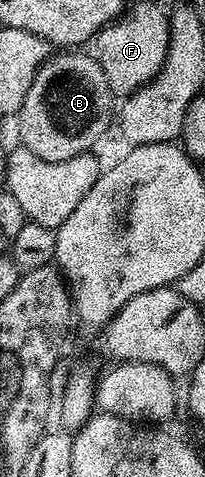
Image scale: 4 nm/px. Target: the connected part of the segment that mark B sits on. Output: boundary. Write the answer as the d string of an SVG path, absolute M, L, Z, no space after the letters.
M63 49L58 53L52 54L39 67L39 71L33 77L33 85L29 85L29 93L25 93L25 101L21 105L21 109L17 112L17 120L19 119L19 140L22 146L28 147L33 153L37 153L37 157L45 157L45 161L69 161L69 157L77 157L78 155L86 155L92 150L91 147L103 134L107 131L107 126L112 126L113 123L113 109L111 113L111 102L113 96L109 89L109 81L105 81L105 73L101 69L101 65L95 59L94 54L87 55L83 49Z

